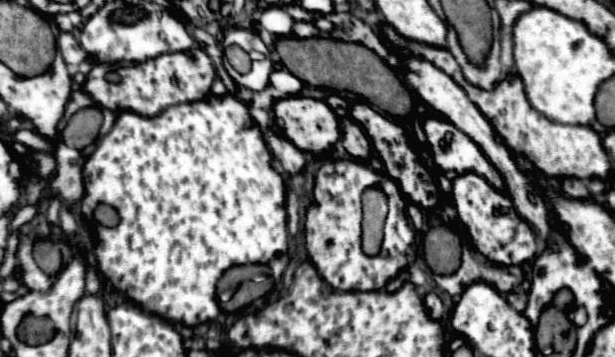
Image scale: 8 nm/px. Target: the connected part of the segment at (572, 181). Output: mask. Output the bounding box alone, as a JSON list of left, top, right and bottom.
[562,178,590,198]

